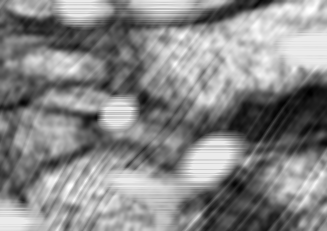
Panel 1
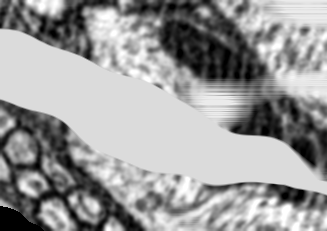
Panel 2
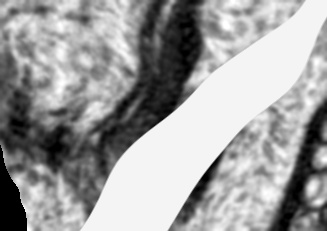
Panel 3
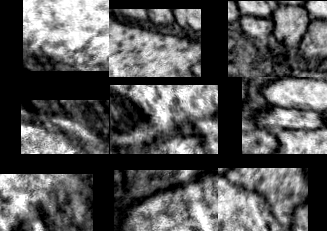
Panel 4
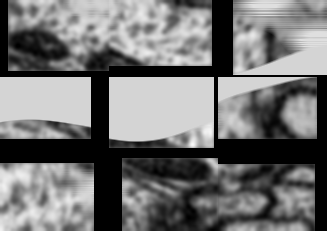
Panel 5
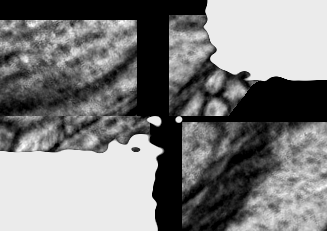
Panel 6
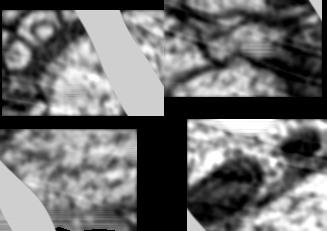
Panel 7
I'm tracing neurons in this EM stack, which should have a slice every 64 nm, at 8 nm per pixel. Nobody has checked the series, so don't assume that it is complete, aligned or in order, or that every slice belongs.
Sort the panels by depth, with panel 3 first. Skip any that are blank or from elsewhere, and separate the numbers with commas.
3, 2, 7, 5, 4, 1, 6

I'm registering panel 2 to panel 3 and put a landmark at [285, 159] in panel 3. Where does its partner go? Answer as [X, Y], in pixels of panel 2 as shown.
[126, 196]

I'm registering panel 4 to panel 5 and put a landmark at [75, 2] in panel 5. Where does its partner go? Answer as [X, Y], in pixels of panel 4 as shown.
[85, 24]

